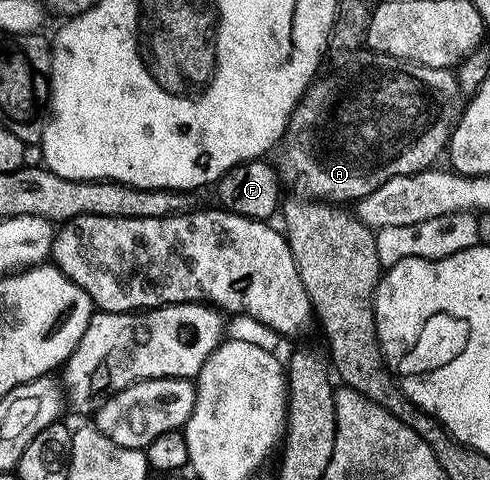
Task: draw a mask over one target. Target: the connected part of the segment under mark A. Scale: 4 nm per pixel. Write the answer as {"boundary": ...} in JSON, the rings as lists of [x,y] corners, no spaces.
{"boundary":[[[358,50],[337,68],[337,81],[322,75],[314,79],[289,115],[289,125],[279,141],[281,157],[275,160],[279,180],[294,197],[322,202],[356,202],[383,182],[403,174],[423,172],[442,159],[449,136],[463,107],[461,88],[448,68],[397,60],[382,52]]]}

